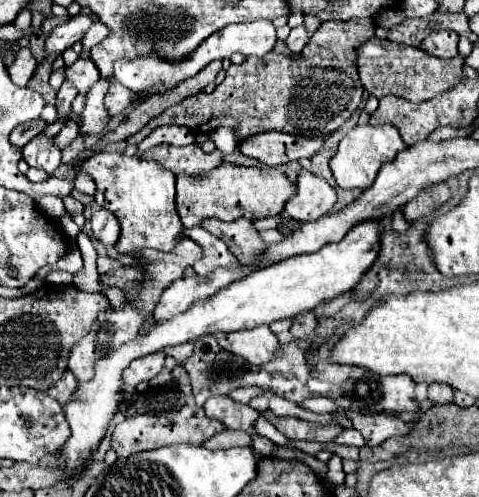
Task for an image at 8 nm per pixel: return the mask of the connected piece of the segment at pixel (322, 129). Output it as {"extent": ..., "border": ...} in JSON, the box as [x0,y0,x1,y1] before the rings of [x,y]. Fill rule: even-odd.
{"extent":[127,18,377,144],"border":[[[359,18],[345,24],[323,22],[319,30],[311,36],[307,46],[303,48],[299,60],[291,60],[289,56],[269,52],[263,58],[247,58],[239,66],[231,64],[225,80],[211,94],[199,92],[167,108],[161,116],[151,120],[141,132],[127,138],[127,144],[139,144],[143,138],[151,134],[151,128],[157,128],[161,124],[183,124],[193,134],[209,134],[215,128],[225,126],[235,132],[237,142],[243,142],[247,136],[253,136],[257,132],[269,132],[269,130],[297,134],[297,136],[329,136],[349,120],[349,116],[357,110],[361,102],[361,96],[365,90],[357,76],[357,48],[375,36],[375,28],[377,24],[373,18]]]}

